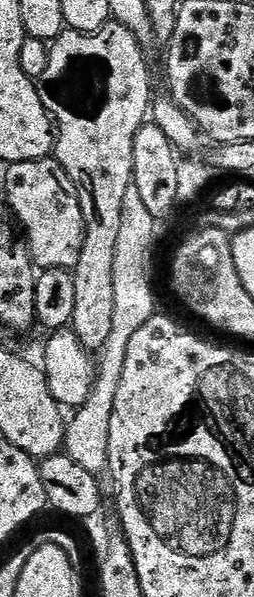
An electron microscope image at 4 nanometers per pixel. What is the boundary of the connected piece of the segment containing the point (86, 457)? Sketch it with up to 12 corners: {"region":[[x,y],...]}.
{"region":[[127,185],[115,245],[114,316],[64,454],[101,477],[132,336],[156,314],[157,221]]}

